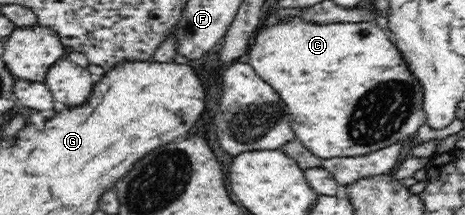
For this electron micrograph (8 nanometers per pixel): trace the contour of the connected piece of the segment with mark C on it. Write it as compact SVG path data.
M282 18L279 23L272 27L257 31L246 56L247 63L257 72L257 75L271 85L281 95L281 99L287 103L287 109L291 113L291 127L295 131L295 137L313 155L317 155L319 158L333 159L335 157L359 157L360 155L367 155L374 151L379 151L379 149L383 149L384 147L389 147L394 143L412 139L412 136L418 132L419 126L426 123L426 116L423 111L424 96L421 82L413 76L413 73L407 67L407 62L403 60L401 52L391 42L390 37L374 21L315 25L301 20L301 18L291 18L290 20Z

